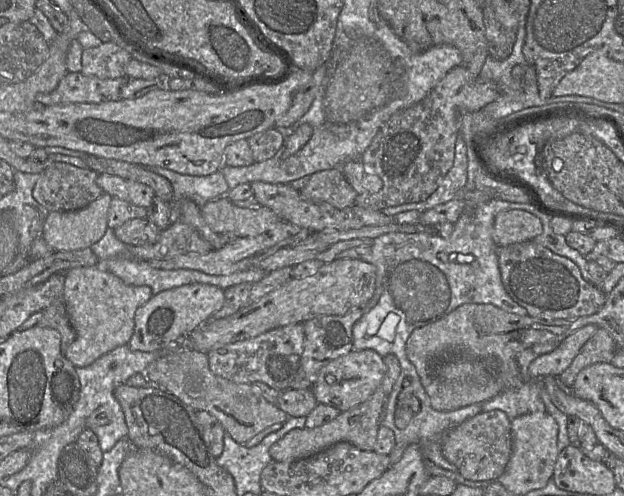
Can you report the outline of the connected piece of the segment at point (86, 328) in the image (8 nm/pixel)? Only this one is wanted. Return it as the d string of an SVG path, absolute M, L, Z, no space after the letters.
M97 266L75 267L65 272L64 300L76 338L65 352L74 367L86 367L102 355L130 341L135 313L153 296L149 286L125 284L114 274Z

